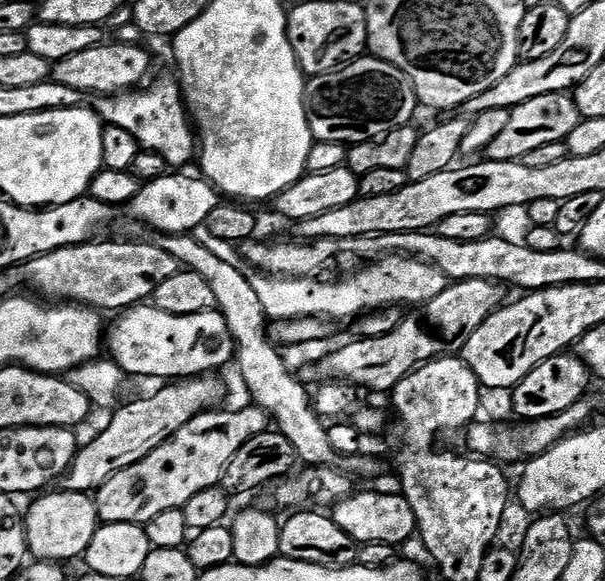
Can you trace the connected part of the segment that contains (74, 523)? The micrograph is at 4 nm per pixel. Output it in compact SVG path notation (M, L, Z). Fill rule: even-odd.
M56 490L38 494L29 511L27 507L23 515L25 536L29 555L34 560L65 565L68 564L68 559L80 560L84 556L85 550L91 545L91 537L95 537L99 520L97 505L92 494Z

